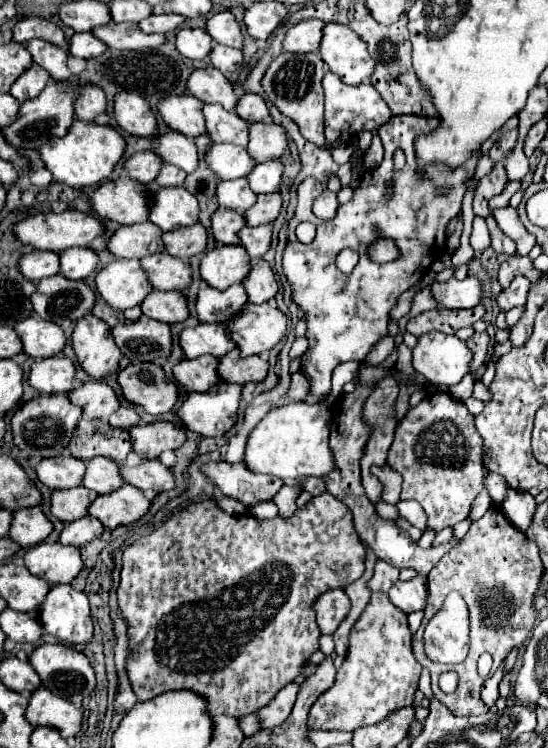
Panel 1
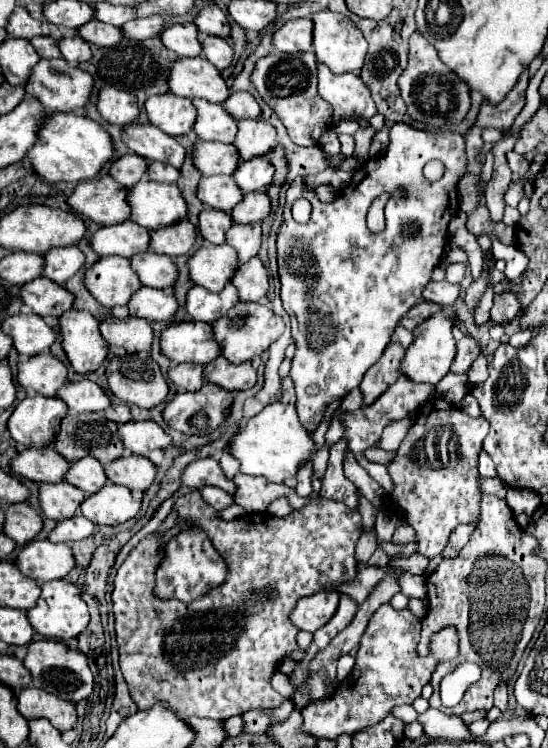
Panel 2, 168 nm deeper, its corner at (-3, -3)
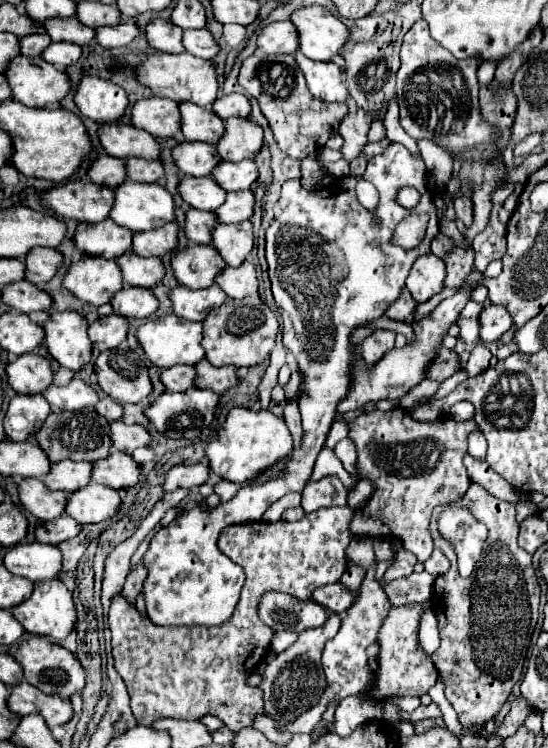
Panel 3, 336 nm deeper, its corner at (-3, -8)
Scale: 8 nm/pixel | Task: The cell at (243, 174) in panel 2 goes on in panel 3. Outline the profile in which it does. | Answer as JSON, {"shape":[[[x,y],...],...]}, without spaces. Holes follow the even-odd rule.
{"shape":[[[242,160],[238,164],[222,162],[212,172],[212,176],[226,192],[250,190],[258,182],[258,168],[256,168],[254,160]]]}

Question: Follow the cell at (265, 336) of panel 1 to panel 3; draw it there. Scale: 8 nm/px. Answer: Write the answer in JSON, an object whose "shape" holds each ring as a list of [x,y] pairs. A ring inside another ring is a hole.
{"shape":[[[246,296],[242,300],[230,298],[226,304],[222,304],[222,308],[218,308],[218,312],[210,312],[210,316],[204,320],[202,346],[206,350],[206,360],[212,366],[256,366],[272,352],[278,332],[278,318],[260,300],[260,296]]]}

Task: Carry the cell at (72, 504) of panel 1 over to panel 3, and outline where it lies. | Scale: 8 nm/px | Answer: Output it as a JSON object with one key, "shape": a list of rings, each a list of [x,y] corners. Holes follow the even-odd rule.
{"shape":[[[38,478],[22,480],[18,488],[20,488],[18,492],[20,492],[20,500],[22,500],[24,508],[42,522],[56,520],[66,510],[68,494],[62,490],[50,490]]]}

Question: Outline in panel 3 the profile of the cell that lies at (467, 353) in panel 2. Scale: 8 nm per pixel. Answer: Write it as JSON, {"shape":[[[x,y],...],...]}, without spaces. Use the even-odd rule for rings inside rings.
{"shape":[[[440,348],[438,350],[438,360],[434,360],[434,364],[430,366],[430,376],[428,378],[436,380],[436,382],[444,382],[446,378],[454,376],[460,370],[462,370],[462,366],[460,366],[460,354],[454,352],[454,350]]]}

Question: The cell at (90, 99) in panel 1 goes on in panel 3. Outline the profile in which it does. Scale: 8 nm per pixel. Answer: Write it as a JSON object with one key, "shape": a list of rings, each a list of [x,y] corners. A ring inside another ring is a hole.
{"shape":[[[18,56],[18,60],[14,60],[14,64],[10,64],[8,72],[4,74],[10,82],[12,94],[16,100],[20,100],[24,106],[30,108],[54,108],[60,106],[60,102],[66,98],[66,94],[70,92],[70,76],[56,68],[54,64],[48,64],[44,58],[26,58],[26,56]]]}

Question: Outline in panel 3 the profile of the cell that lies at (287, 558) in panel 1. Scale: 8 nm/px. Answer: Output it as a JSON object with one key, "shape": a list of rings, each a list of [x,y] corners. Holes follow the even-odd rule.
{"shape":[[[322,508],[318,512],[306,514],[296,522],[248,522],[248,524],[232,524],[220,532],[220,550],[242,566],[246,574],[244,588],[240,592],[240,600],[234,608],[234,614],[220,626],[158,626],[152,620],[144,618],[140,610],[126,600],[122,592],[112,598],[108,624],[112,630],[112,656],[118,674],[122,676],[130,700],[132,712],[138,724],[152,726],[152,722],[160,718],[178,718],[178,720],[200,720],[206,714],[220,718],[232,732],[240,732],[246,726],[254,724],[256,716],[266,716],[262,690],[252,688],[248,684],[248,676],[268,654],[274,630],[266,626],[258,616],[260,600],[266,592],[282,592],[302,600],[310,600],[312,592],[320,586],[334,584],[346,572],[346,548],[354,534],[350,532],[350,522],[354,518],[354,508]]]}

